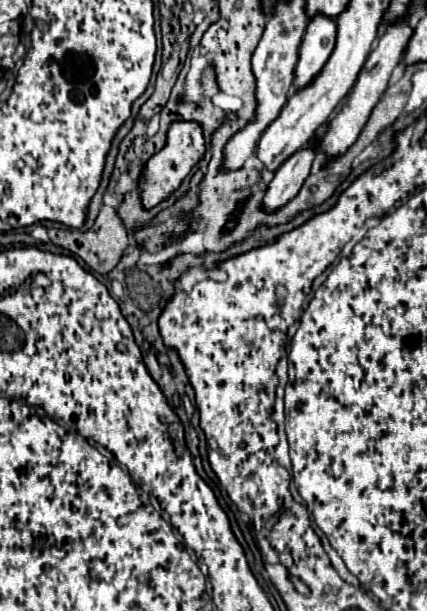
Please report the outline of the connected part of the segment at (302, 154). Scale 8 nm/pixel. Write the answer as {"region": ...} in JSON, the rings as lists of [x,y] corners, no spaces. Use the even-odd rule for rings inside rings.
{"region":[[[315,146],[307,150],[299,150],[297,154],[293,154],[293,158],[287,158],[279,166],[279,170],[275,172],[275,178],[271,180],[263,196],[261,208],[265,212],[277,212],[297,196],[305,178],[309,176],[313,158],[315,158]]]}

